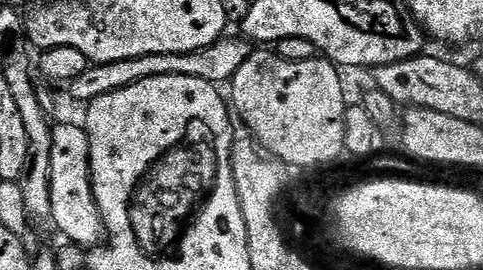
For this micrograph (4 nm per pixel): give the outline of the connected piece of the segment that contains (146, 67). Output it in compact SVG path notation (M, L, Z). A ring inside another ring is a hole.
M223 36L208 48L188 52L187 54L161 54L160 56L140 56L132 60L116 60L112 64L91 65L75 82L69 83L68 90L81 104L95 102L108 92L116 92L120 88L128 88L140 80L148 80L152 76L192 76L196 80L204 80L215 84L229 83L231 78L240 72L240 64L244 64L252 53L252 46L241 36Z

